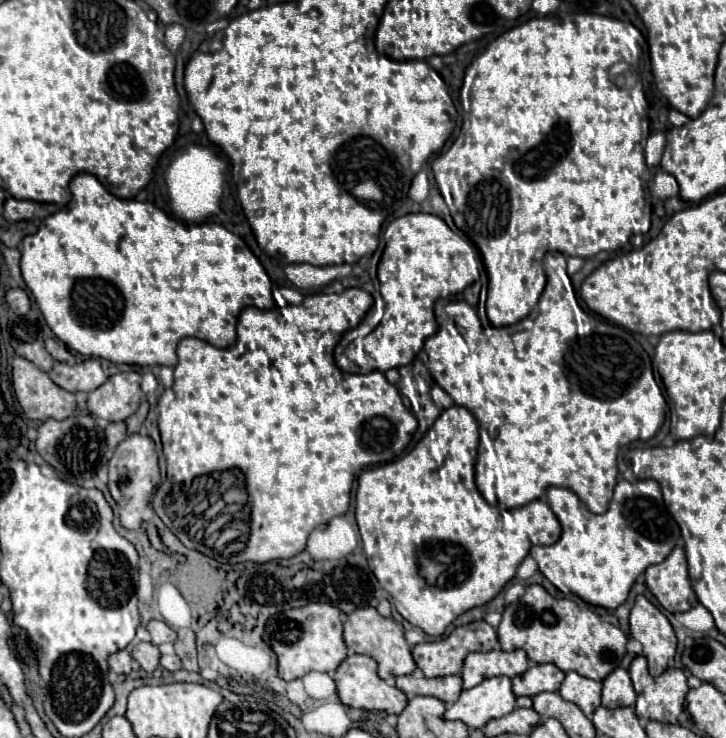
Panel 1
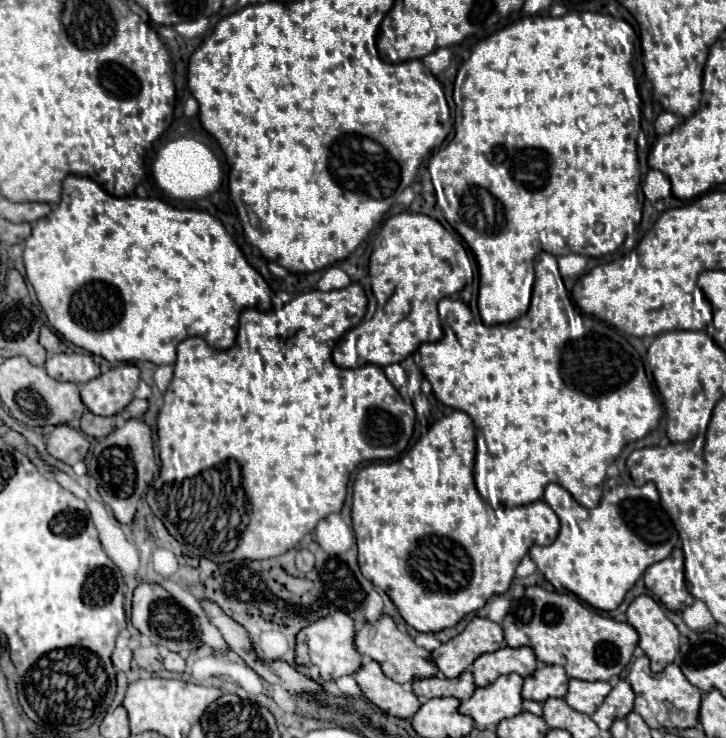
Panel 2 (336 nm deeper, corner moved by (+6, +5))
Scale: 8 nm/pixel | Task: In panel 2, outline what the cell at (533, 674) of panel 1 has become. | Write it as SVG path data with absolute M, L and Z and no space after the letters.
M538 663L538 669L524 677L522 697L544 703L550 697L564 697L568 691L568 675L560 665Z

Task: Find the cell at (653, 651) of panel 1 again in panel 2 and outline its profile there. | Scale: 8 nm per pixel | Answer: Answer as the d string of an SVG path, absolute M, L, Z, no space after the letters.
M640 595L636 597L628 611L626 611L628 623L638 631L640 635L640 649L650 659L652 671L662 671L668 663L674 661L678 655L678 629L676 625L664 615L662 607L650 597Z

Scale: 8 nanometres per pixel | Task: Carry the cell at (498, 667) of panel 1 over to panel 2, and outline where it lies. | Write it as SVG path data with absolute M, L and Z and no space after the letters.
M502 647L494 653L480 655L470 667L476 687L486 687L488 683L494 683L500 675L508 673L528 677L532 675L534 669L536 669L536 657L530 647L518 647L518 649Z

